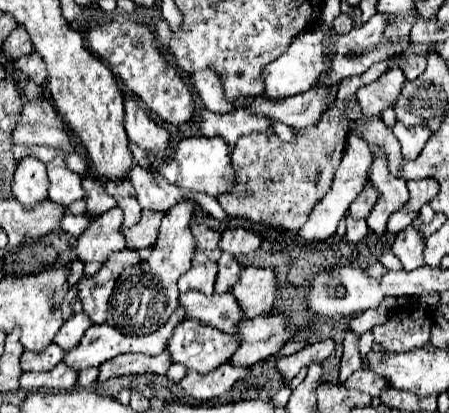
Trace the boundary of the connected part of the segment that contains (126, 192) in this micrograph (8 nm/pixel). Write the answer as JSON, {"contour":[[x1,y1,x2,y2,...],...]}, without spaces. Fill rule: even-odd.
{"contour":[[125,179,125,181,121,181,119,185,109,183,109,185,107,185,107,191,109,191,109,195,113,195,113,197,117,199,119,207,123,209,123,215,125,215,123,227,135,225,135,223,141,219,141,209,139,209,139,203,137,203,133,185]]}

